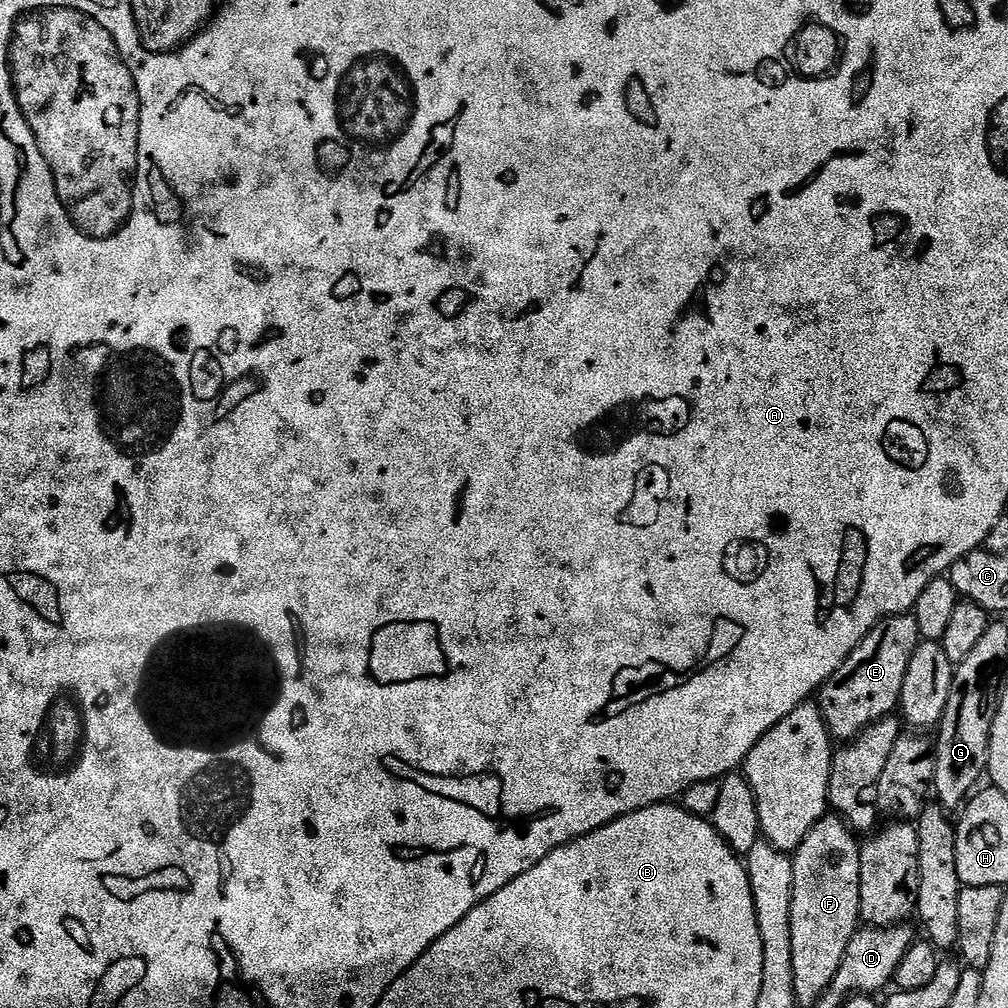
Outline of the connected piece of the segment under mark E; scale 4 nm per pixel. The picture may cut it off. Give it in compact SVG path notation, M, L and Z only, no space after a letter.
M912 614L887 616L874 625L870 634L866 634L866 638L862 638L850 658L846 658L846 662L842 662L838 670L834 670L834 674L820 687L818 693L818 707L833 741L852 740L866 726L883 720L885 716L893 715L899 709L902 682L906 682L906 666L910 666L910 658L914 658L914 650L921 643L918 622Z

